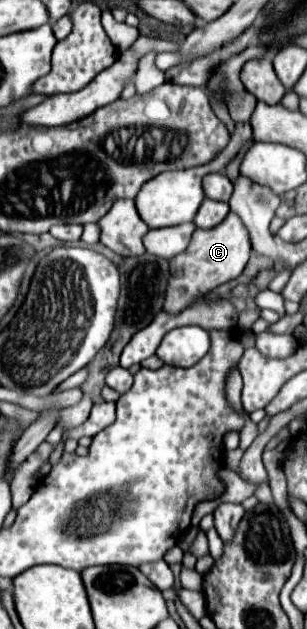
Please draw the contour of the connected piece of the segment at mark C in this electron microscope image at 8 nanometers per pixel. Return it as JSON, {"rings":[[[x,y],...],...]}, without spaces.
{"rings":[[[229,212],[227,218],[209,230],[195,230],[191,238],[191,246],[183,254],[177,254],[171,260],[171,282],[167,288],[165,298],[165,312],[179,314],[187,306],[191,306],[197,298],[203,298],[211,288],[217,288],[229,280],[235,280],[251,254],[251,240],[247,236],[247,228],[243,228],[243,222],[237,214]]]}

